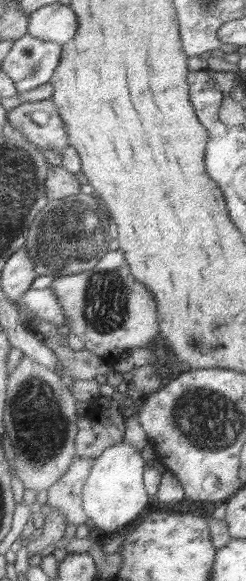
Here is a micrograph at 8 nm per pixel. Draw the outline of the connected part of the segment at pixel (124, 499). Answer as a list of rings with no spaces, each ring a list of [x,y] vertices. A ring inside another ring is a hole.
[[[127,441],[109,447],[100,456],[84,488],[84,509],[90,524],[104,532],[121,532],[139,522],[151,502],[145,486],[146,462],[143,452]]]

